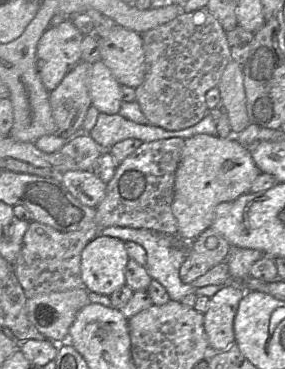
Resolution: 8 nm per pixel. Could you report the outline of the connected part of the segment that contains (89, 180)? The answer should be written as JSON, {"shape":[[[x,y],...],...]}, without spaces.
{"shape":[[[91,170],[66,171],[59,178],[83,205],[97,207],[105,197],[107,184]]]}

